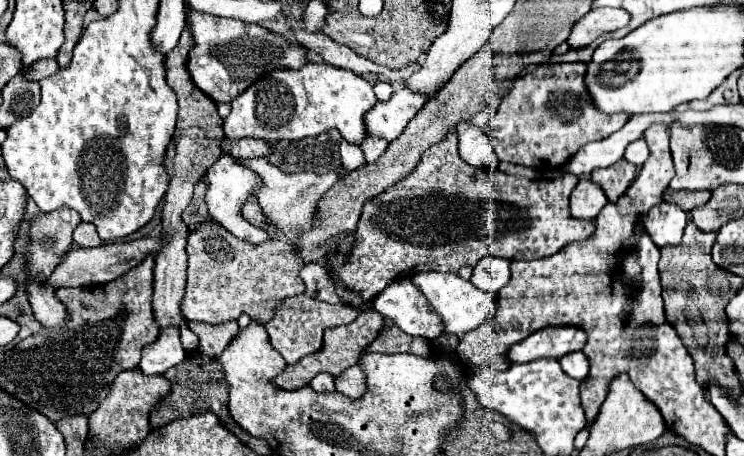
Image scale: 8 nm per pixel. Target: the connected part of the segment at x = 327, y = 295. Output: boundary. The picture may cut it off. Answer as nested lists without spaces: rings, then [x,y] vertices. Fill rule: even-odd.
[[[307,263],[303,269],[301,269],[301,279],[305,283],[305,295],[317,299],[317,301],[325,301],[325,303],[331,303],[331,305],[337,305],[337,303],[343,303],[343,299],[339,299],[339,295],[335,293],[335,283],[327,271],[325,265],[319,265],[319,263]]]

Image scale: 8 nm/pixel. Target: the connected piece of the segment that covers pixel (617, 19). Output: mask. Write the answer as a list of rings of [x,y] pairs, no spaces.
[[[593,9],[591,13],[587,13],[581,21],[577,21],[571,29],[571,35],[567,39],[571,49],[581,49],[587,47],[589,43],[593,43],[599,35],[607,33],[607,31],[615,31],[621,27],[625,13],[621,9]]]

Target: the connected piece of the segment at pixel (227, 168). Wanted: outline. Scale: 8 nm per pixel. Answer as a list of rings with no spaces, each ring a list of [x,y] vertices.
[[[223,153],[219,161],[211,169],[207,169],[207,179],[209,179],[207,195],[205,195],[207,207],[209,207],[209,211],[213,215],[213,219],[219,225],[223,225],[227,231],[231,231],[235,237],[239,237],[239,239],[243,239],[247,243],[255,243],[255,245],[265,243],[269,239],[269,235],[263,229],[251,225],[249,221],[245,221],[241,217],[241,205],[255,193],[255,187],[259,185],[257,177],[249,169],[241,167],[234,158],[227,157],[231,156]]]

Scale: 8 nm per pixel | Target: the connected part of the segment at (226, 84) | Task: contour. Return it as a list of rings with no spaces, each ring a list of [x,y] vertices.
[[[195,11],[187,15],[187,23],[193,35],[193,47],[187,55],[187,71],[195,87],[199,87],[215,103],[231,103],[243,93],[243,89],[275,67],[299,69],[307,63],[307,47],[281,33],[269,31],[263,25],[247,25],[243,21]]]

